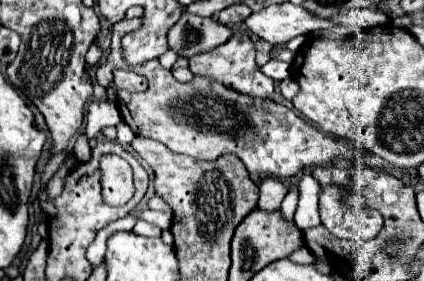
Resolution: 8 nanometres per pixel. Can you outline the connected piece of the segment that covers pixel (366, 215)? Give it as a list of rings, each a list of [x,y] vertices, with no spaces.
[[[326,187],[320,191],[322,225],[340,239],[374,239],[382,229],[382,215],[376,209],[366,209],[358,203],[348,207],[342,203],[342,195],[344,191],[338,187]]]

